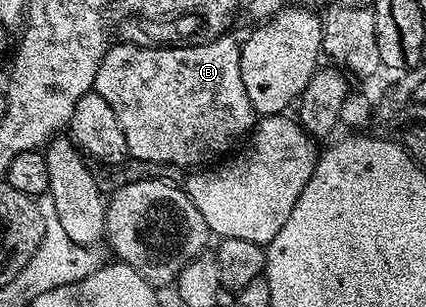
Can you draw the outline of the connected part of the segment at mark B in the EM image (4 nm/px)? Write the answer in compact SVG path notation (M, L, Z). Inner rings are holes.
M219 35L216 41L207 41L204 45L163 45L160 44L158 47L155 45L128 45L126 43L115 43L108 48L107 53L101 59L101 67L97 67L97 79L95 80L95 88L94 92L99 93L101 95L101 99L105 99L105 103L109 103L109 107L113 107L113 115L117 115L117 123L121 123L121 131L125 131L125 143L127 144L128 154L136 161L152 161L153 163L169 163L170 165L177 165L180 167L186 167L186 165L191 165L187 167L199 167L204 163L214 162L216 159L222 158L230 145L238 146L240 142L244 140L250 134L256 120L257 114L255 108L251 105L251 97L245 91L245 83L243 82L243 72L241 71L241 45L237 40L234 41L231 37L223 37L227 35Z

